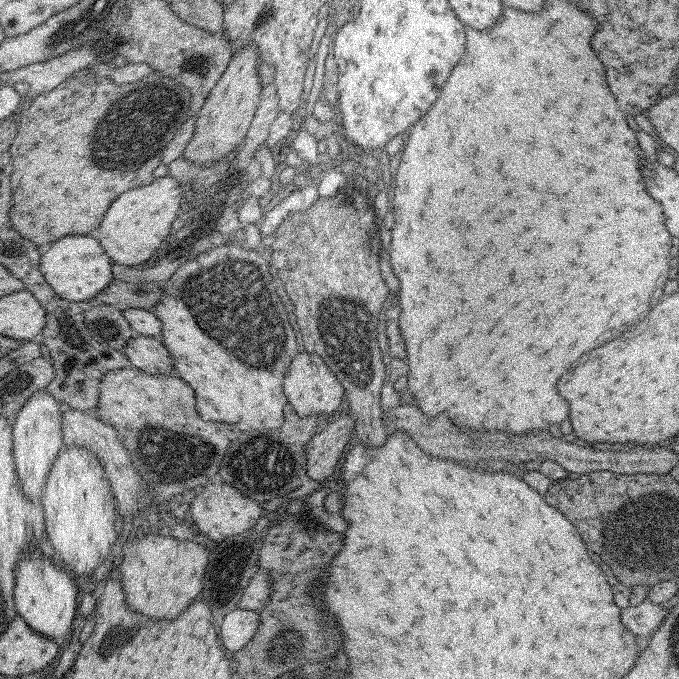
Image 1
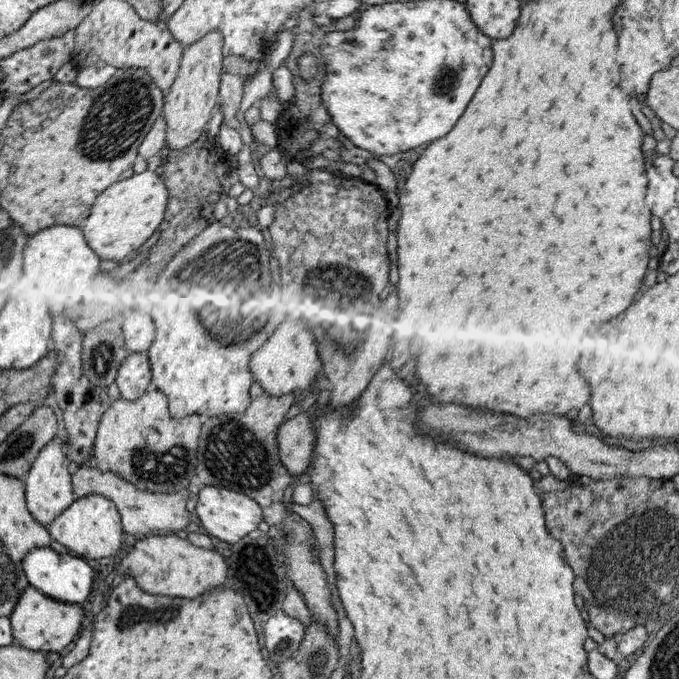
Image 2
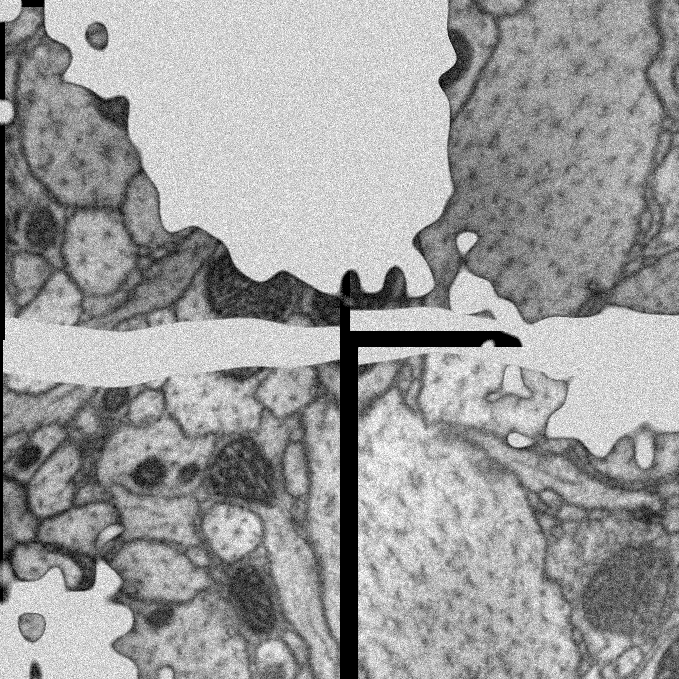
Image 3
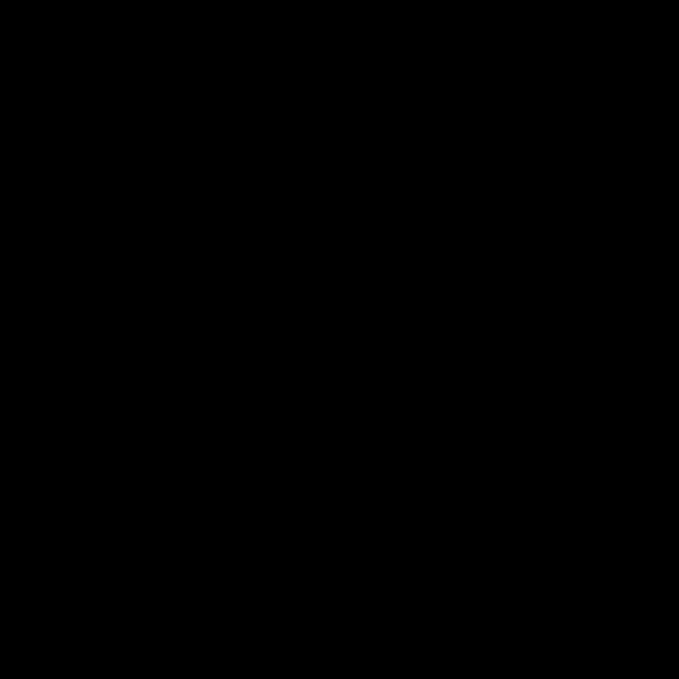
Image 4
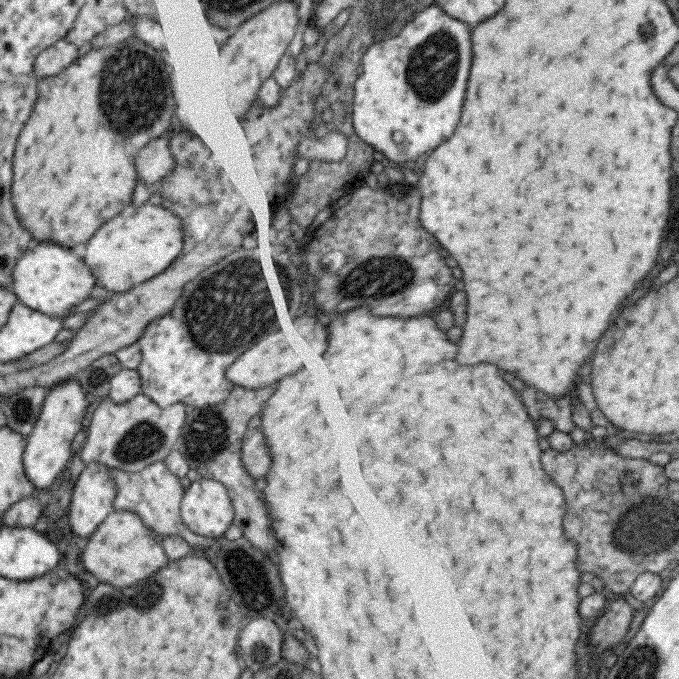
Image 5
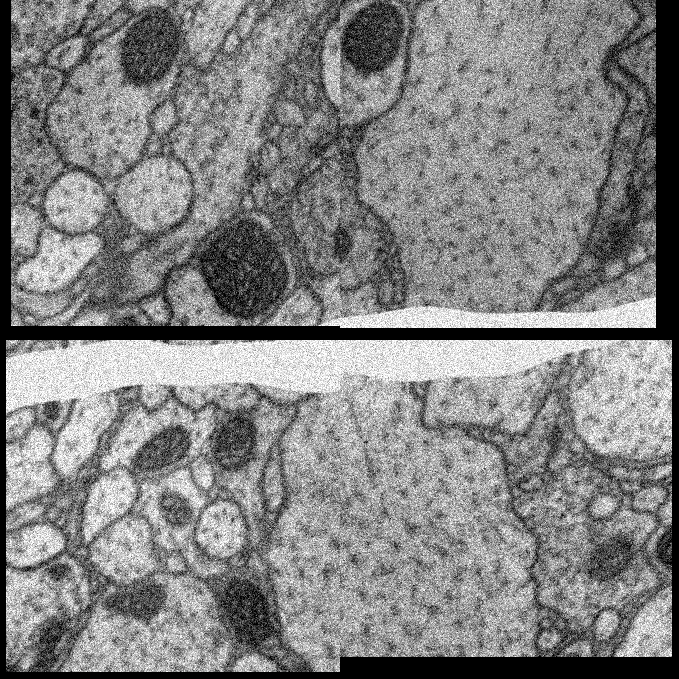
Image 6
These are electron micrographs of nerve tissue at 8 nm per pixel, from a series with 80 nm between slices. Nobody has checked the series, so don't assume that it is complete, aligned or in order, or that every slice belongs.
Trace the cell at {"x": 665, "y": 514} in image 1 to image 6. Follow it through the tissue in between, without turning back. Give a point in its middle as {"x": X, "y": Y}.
{"x": 584, "y": 566}

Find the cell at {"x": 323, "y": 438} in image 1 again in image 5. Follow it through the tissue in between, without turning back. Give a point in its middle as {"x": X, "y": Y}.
{"x": 253, "y": 458}

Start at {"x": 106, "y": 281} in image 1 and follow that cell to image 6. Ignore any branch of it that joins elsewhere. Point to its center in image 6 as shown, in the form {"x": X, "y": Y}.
{"x": 76, "y": 204}

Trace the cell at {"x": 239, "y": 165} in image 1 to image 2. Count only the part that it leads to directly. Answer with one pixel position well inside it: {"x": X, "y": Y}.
{"x": 229, "y": 93}

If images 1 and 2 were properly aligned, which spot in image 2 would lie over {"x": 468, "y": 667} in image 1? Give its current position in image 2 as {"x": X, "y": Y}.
{"x": 449, "y": 668}

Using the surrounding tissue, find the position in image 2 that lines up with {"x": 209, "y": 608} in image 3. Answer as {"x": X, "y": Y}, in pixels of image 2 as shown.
{"x": 219, "y": 593}

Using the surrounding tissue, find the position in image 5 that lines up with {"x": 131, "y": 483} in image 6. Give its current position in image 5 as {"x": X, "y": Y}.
{"x": 111, "y": 474}

